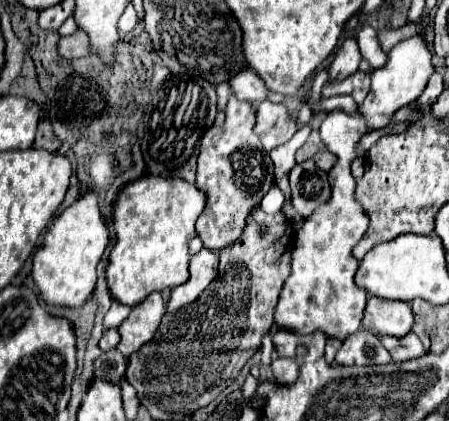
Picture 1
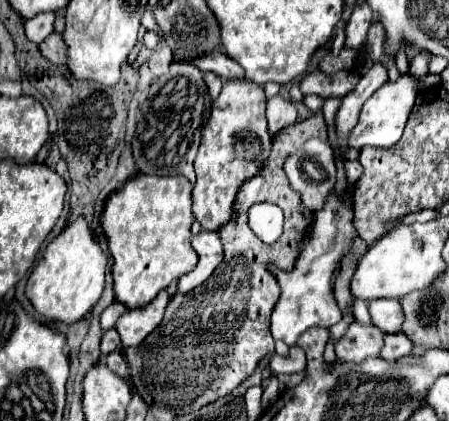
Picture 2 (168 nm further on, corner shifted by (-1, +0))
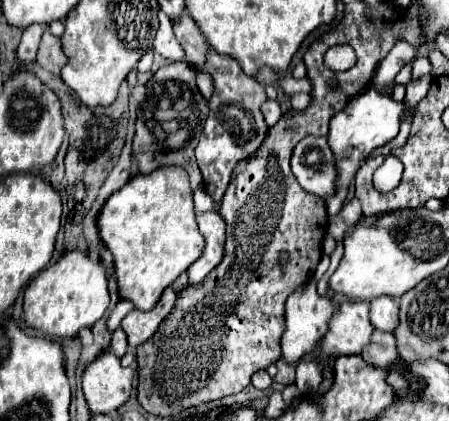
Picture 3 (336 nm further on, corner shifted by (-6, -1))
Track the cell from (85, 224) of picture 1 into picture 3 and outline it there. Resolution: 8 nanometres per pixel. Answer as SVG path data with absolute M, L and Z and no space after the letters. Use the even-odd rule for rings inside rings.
M68 250L56 264L42 270L24 292L26 324L50 336L76 336L80 328L92 326L108 308L108 276L100 260L90 260L80 250Z

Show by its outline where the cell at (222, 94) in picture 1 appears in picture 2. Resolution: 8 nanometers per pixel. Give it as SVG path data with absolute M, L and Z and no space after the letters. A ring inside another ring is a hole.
M203 73L203 79L207 83L207 91L211 95L211 99L217 99L219 93L221 93L221 77L217 77L215 73Z

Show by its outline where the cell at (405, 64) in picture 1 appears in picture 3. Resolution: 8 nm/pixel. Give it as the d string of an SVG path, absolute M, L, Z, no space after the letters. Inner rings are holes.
M364 90L362 94L354 96L346 108L342 112L338 112L332 122L330 122L330 134L328 134L328 144L334 152L334 158L336 158L336 166L340 170L340 178L336 182L336 194L332 198L328 198L326 202L326 210L330 216L338 214L340 208L342 208L342 202L346 200L346 192L348 192L348 186L356 174L356 170L360 168L362 160L376 148L388 144L390 140L394 140L400 132L400 124L402 124L402 118L404 114L408 112L408 104L402 100L402 102L396 102L394 98L386 96L386 94L378 94L374 90Z

